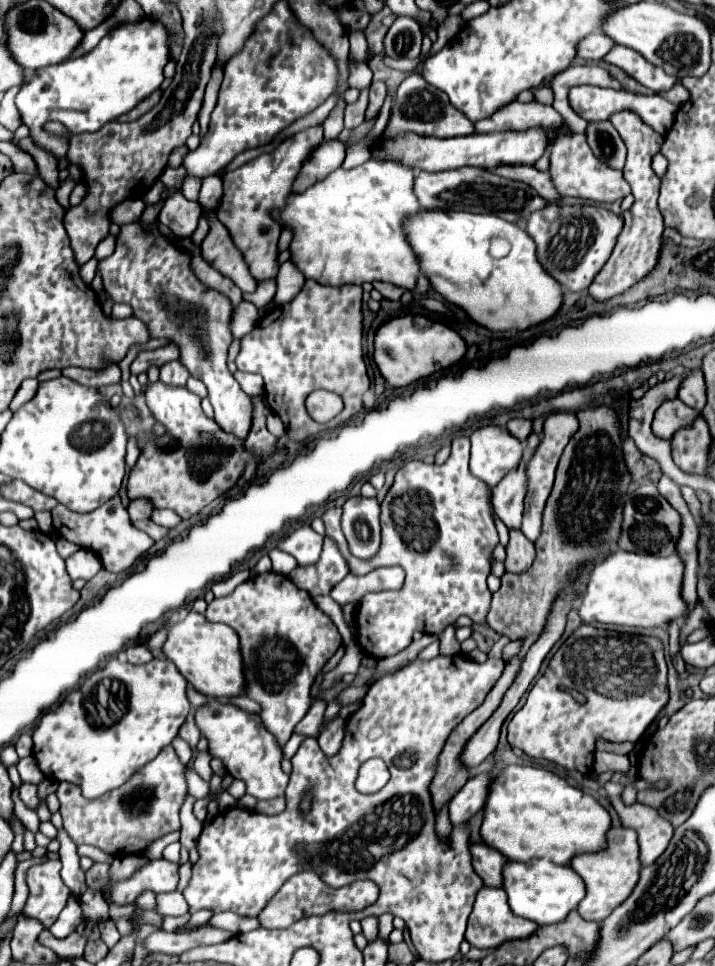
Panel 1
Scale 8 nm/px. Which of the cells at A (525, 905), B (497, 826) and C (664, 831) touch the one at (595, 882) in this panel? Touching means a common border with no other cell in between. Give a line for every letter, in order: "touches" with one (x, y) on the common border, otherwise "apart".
A: touches (582, 881)
B: touches (593, 852)
C: touches (637, 840)

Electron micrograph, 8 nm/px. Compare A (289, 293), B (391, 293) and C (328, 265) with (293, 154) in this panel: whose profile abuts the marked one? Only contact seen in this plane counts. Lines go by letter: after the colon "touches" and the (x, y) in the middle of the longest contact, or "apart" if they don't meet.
A: touches (278, 270)
B: apart
C: touches (279, 209)

